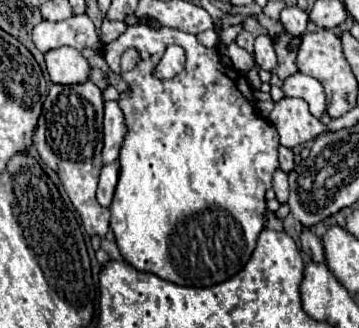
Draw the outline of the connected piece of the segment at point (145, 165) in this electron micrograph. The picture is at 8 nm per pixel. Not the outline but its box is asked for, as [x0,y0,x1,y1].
[102,22,280,288]

